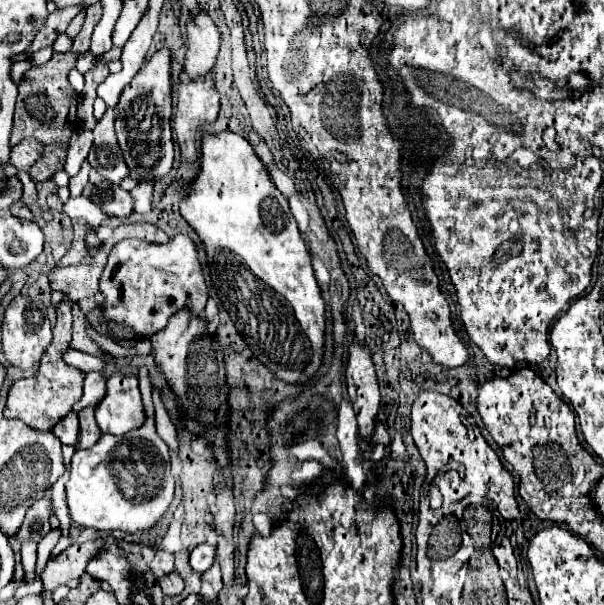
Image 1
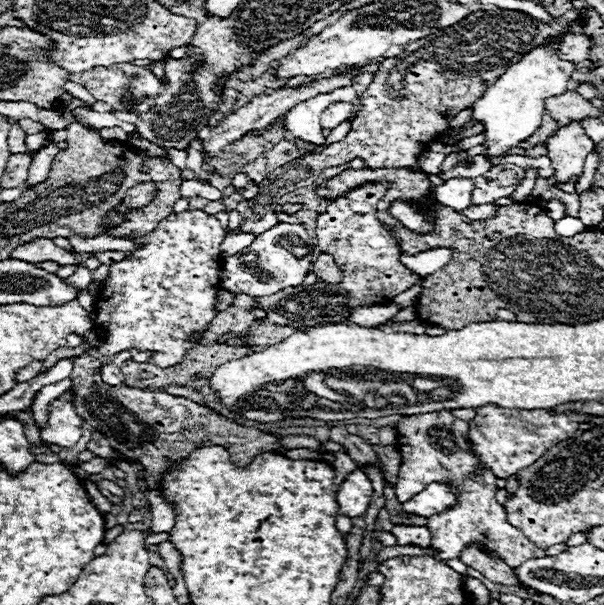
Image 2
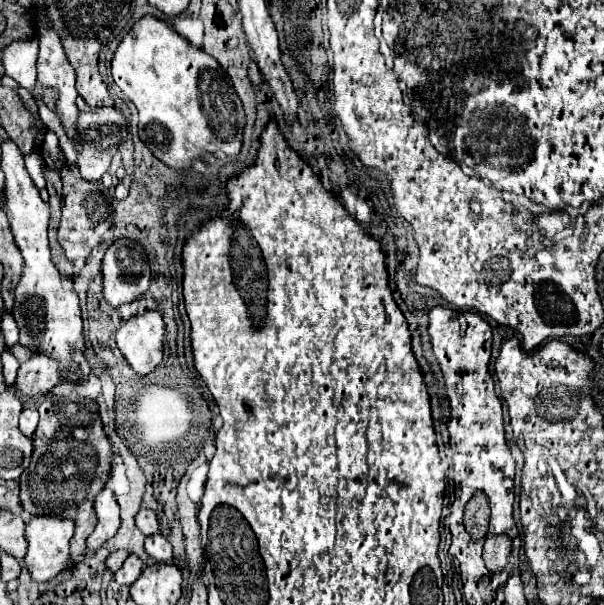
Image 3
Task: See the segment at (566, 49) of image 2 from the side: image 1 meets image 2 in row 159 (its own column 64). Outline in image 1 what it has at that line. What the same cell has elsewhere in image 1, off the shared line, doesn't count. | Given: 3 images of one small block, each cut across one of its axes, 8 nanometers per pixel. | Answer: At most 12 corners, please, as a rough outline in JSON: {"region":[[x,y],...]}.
{"region":[[70,300],[34,376],[10,386],[4,418],[52,430],[82,398],[86,374],[62,360]]}

